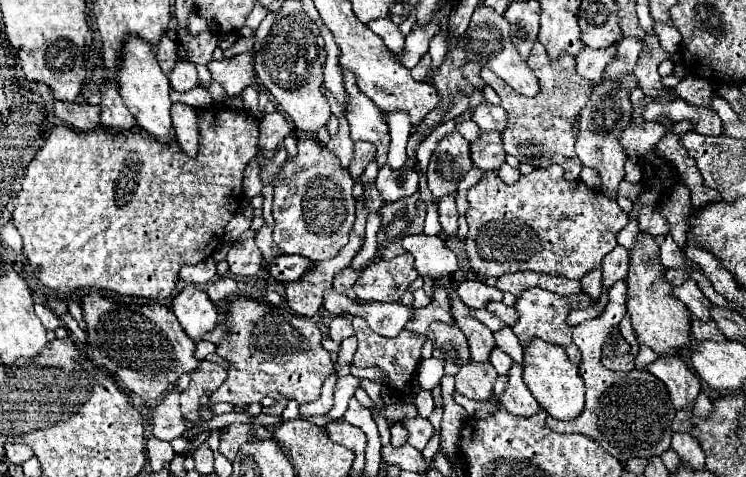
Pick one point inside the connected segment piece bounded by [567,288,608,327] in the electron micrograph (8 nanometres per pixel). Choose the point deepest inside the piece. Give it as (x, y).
(575, 317)

